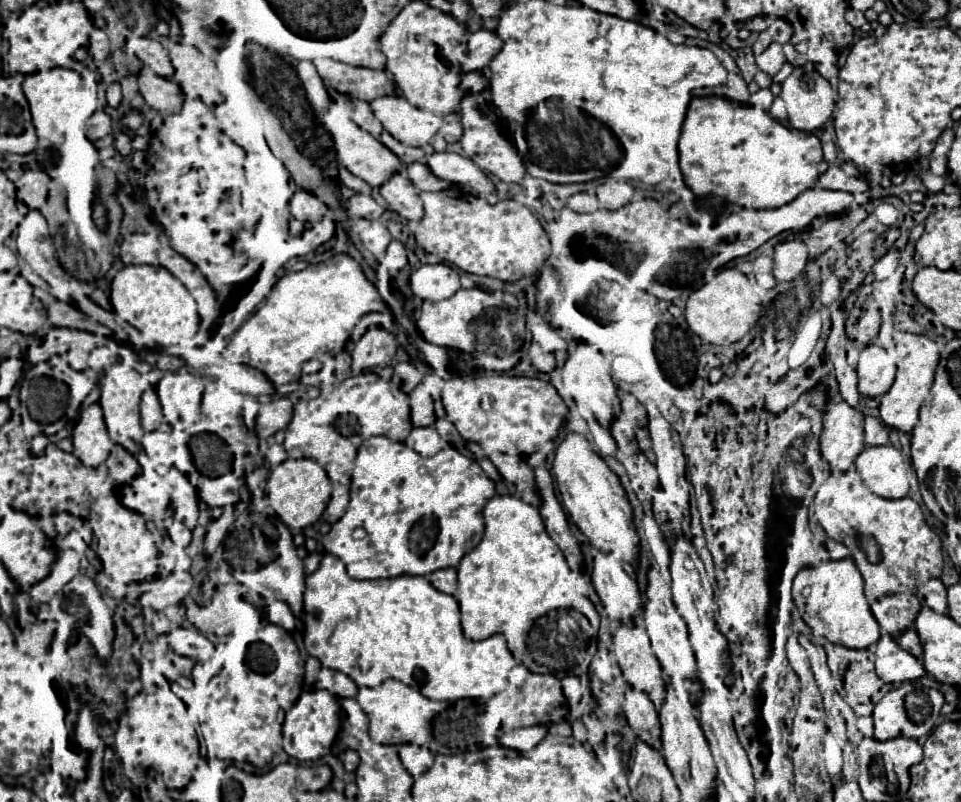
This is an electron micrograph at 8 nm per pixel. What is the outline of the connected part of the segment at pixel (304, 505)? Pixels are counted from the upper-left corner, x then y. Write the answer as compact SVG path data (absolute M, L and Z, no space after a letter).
M286 457L272 469L268 481L268 503L276 511L276 515L290 527L300 529L310 525L328 505L332 497L332 485L326 477L324 469L314 459L290 459Z

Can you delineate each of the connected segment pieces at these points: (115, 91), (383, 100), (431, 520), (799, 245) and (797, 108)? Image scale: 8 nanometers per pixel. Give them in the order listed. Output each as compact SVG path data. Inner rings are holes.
M114 81L106 89L106 103L108 107L116 109L122 101L122 89L119 81Z
M394 93L372 99L370 107L380 127L406 145L428 143L440 127L440 117L436 113L414 107L404 97Z
M384 435L368 437L356 449L346 511L322 537L322 543L328 553L344 561L348 575L356 579L380 579L398 575L428 577L432 571L442 567L458 567L460 559L464 557L468 539L472 533L482 531L482 511L486 501L496 493L496 483L484 473L478 473L474 461L454 447L446 445L436 455L426 457L418 451L412 451L402 441L394 441ZM358 529L362 529L360 533L364 537L354 535Z
M800 239L784 241L776 247L772 273L778 281L794 279L804 269L806 261L808 261L808 247Z
M812 63L794 67L792 75L782 83L782 97L788 103L788 115L794 127L802 131L822 127L836 109L830 83L814 69Z

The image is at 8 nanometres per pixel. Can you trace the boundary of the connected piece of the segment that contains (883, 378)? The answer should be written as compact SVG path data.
M868 343L864 345L858 365L856 365L858 377L860 377L860 391L870 397L880 397L886 393L894 381L896 375L896 363L892 361L890 353L882 349L880 345Z

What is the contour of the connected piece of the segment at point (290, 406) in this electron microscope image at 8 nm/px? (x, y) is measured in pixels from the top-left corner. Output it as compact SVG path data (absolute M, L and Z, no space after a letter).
M278 397L278 399L264 401L260 405L260 413L258 413L260 437L268 439L278 429L284 429L288 419L292 417L292 411L294 411L294 401L288 399L288 397Z

